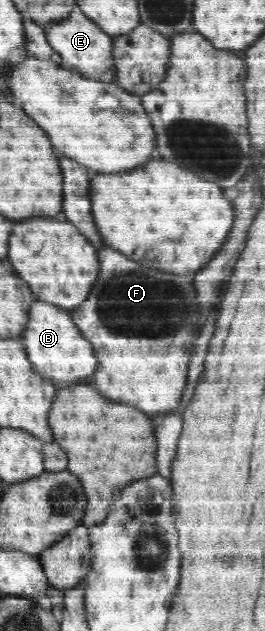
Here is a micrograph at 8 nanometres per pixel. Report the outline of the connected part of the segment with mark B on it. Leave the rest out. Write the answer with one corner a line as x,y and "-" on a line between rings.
34,301
30,305
27,329
23,333
23,345
26,347
27,360
33,364
35,373
49,377
49,381
57,385
58,389
90,383
91,375
99,364
91,341
75,326
70,312
51,303

